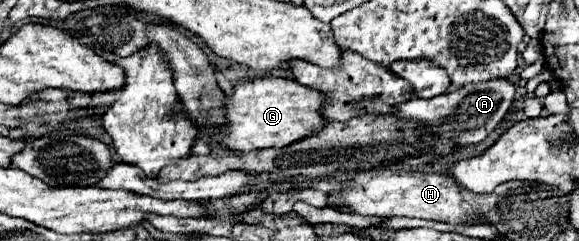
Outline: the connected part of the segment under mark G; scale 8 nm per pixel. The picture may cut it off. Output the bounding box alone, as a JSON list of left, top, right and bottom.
[223,78,325,152]

